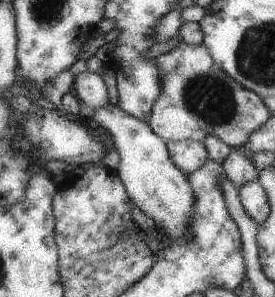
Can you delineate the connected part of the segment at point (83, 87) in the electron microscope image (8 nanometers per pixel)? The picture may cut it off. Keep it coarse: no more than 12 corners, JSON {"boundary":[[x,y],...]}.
{"boundary":[[86,70],[73,79],[72,91],[92,108],[108,103],[103,78]]}

